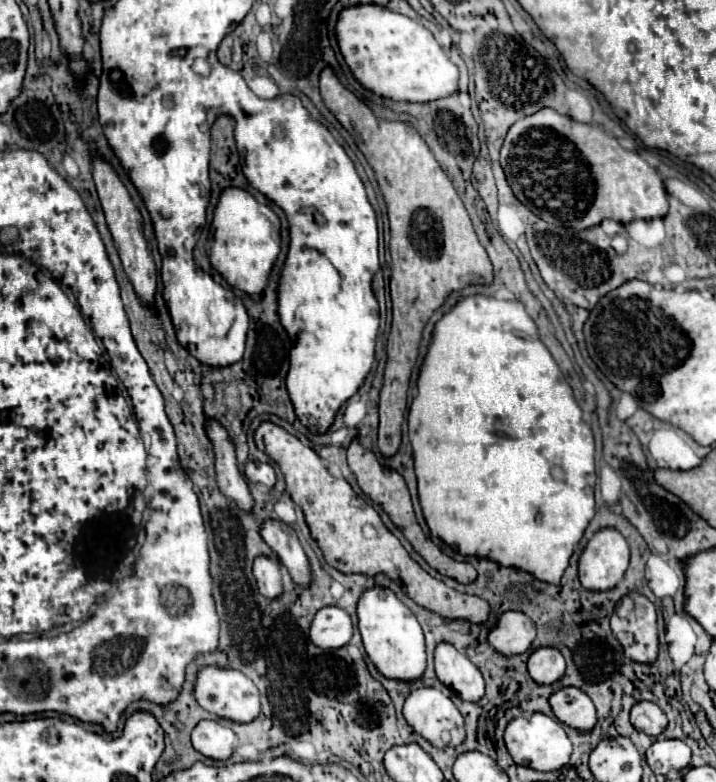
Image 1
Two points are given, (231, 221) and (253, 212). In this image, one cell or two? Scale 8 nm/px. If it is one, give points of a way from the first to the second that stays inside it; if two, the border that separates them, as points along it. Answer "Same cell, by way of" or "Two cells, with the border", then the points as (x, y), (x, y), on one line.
Same cell, by way of (249, 212)

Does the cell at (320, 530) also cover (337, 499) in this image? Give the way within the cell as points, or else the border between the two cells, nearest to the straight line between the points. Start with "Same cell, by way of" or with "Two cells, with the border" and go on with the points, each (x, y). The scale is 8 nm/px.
Same cell, by way of (320, 528)

